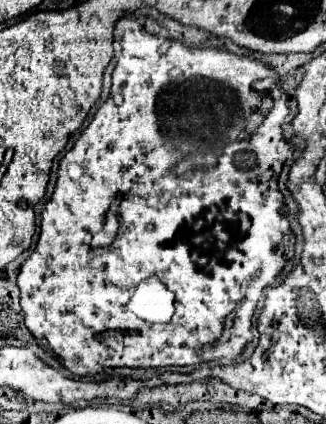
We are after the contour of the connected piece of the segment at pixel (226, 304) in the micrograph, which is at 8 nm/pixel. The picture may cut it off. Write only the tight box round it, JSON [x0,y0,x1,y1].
[18,24,292,374]

